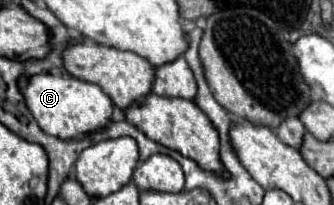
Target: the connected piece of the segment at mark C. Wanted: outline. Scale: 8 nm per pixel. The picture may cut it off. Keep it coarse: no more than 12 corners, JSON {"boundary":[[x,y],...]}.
{"boundary":[[49,72],[19,78],[33,118],[71,140],[105,128],[113,102],[97,84]]}

